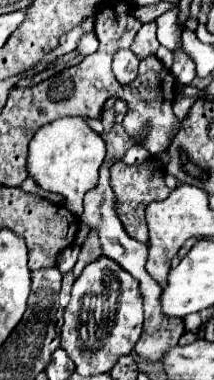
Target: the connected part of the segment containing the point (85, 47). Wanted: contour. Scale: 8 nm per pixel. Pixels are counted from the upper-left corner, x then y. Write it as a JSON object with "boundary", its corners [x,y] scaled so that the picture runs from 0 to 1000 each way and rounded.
{"boundary":[[[397,84],[397,89],[379,95],[379,105],[369,105],[369,116],[360,116],[350,132],[360,132],[379,147],[407,147],[407,142],[435,142],[435,137],[453,132],[453,121],[463,121],[453,95],[444,95],[435,84]]]}

